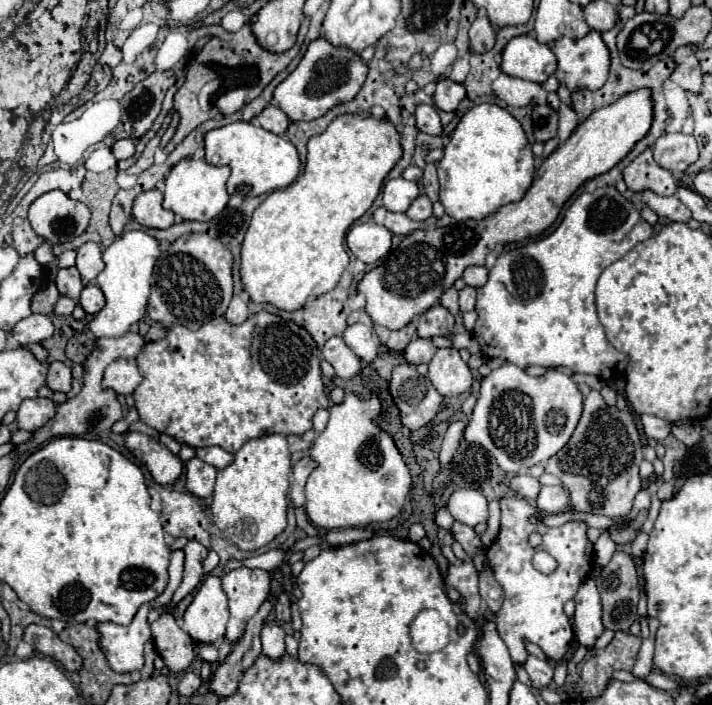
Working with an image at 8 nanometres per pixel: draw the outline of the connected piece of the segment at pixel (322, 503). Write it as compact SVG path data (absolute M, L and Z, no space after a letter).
M350 392L344 396L340 404L330 406L330 420L328 426L318 434L314 444L308 450L308 456L316 460L314 472L308 476L306 482L306 514L312 524L318 528L366 528L372 524L380 524L392 520L404 508L406 496L410 492L412 480L410 472L400 456L392 436L378 426L378 416L382 414L382 404L378 394L368 394L360 398L358 394Z

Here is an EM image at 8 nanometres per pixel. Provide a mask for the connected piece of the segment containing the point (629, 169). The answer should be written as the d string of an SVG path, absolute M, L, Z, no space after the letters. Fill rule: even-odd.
M650 148L624 168L624 182L632 192L648 188L660 196L672 196L678 188L672 174L654 162Z

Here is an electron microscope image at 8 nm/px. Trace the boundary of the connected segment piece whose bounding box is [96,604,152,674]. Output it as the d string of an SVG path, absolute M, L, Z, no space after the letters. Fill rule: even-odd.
M150 604L140 606L134 620L128 626L100 622L98 634L102 652L114 672L134 672L144 666L144 644L150 640L150 626L146 616L150 612Z

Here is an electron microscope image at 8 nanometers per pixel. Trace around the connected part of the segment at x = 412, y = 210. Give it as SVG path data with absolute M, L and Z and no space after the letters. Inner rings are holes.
M420 194L420 196L410 204L410 208L406 210L406 216L408 216L410 220L418 220L418 222L428 220L428 218L432 216L432 202L428 200L428 196L426 196L426 194Z

